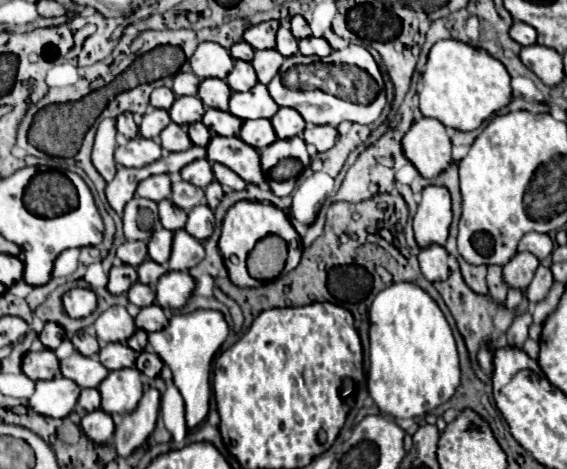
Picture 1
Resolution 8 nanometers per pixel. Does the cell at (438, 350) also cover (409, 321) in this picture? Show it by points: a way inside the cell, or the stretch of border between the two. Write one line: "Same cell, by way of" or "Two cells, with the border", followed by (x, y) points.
Same cell, by way of (416, 341)

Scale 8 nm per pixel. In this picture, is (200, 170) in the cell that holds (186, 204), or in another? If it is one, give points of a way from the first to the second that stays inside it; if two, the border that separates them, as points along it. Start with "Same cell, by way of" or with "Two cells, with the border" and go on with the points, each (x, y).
Two cells, with the border (179, 173), (186, 182), (204, 189)

